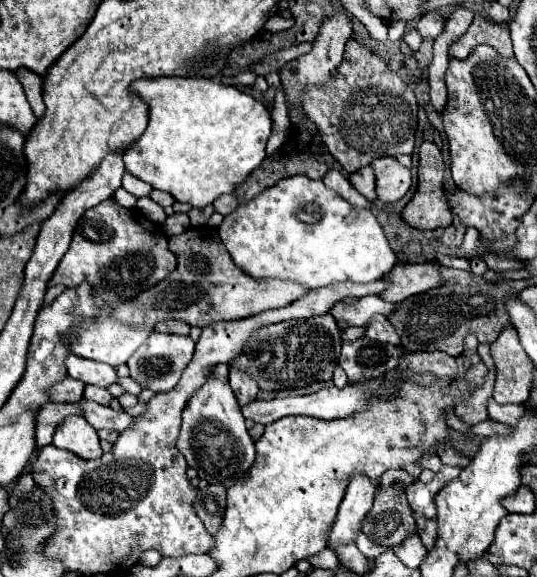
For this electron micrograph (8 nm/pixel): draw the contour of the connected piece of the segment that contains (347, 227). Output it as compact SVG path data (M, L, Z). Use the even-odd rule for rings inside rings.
M294 175L264 189L250 203L238 205L218 227L232 261L256 279L288 279L310 289L336 281L370 283L396 265L382 225L370 209L356 209L322 181ZM340 249L350 259L340 257Z

